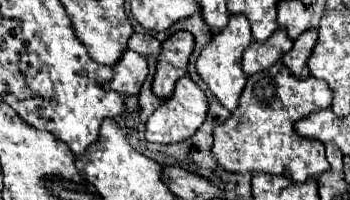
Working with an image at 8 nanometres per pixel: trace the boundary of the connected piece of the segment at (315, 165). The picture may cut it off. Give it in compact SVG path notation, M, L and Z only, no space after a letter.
M277 61L273 67L247 77L237 109L213 131L215 143L211 153L219 165L231 173L263 171L269 175L289 175L297 183L311 175L317 177L329 169L325 145L299 137L293 125L317 109L331 107L331 97L333 91L325 81L317 77L297 79L281 61Z

